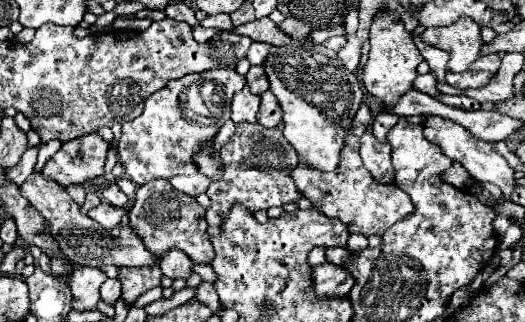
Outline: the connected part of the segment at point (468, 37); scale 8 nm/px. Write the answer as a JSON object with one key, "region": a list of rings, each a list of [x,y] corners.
{"region":[[[466,16],[458,18],[450,26],[426,28],[420,38],[424,44],[450,54],[448,70],[452,72],[462,72],[464,68],[468,68],[478,58],[484,44],[480,38],[480,26]]]}

